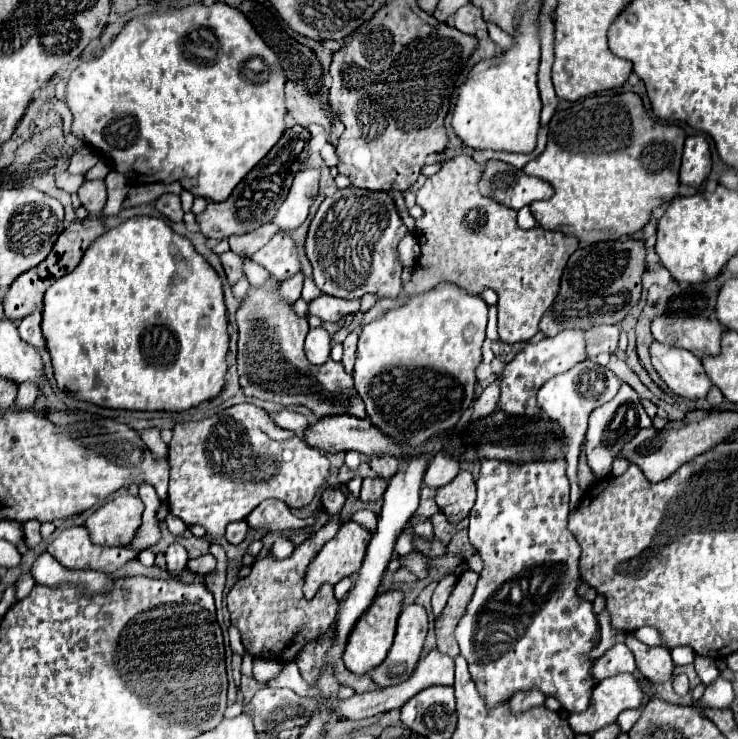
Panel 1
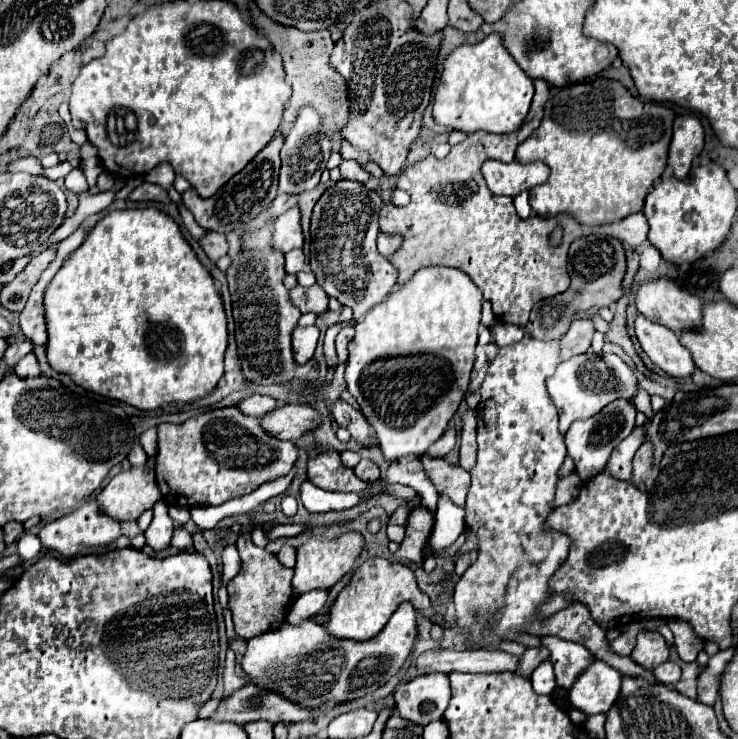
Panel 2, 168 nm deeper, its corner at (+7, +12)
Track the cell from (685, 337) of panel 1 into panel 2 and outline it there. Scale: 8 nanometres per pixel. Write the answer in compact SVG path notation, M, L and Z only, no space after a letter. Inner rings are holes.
M667 276L643 282L635 294L635 304L643 316L673 332L701 326L703 302Z

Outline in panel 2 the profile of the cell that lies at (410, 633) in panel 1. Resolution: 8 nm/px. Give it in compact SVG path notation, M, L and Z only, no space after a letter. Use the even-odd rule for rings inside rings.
M403 602L385 628L373 636L371 640L339 640L331 636L325 626L317 624L315 620L305 620L297 626L285 624L283 628L277 628L275 632L265 632L263 636L255 636L247 642L245 656L241 660L241 670L251 678L251 682L259 684L259 688L267 688L271 692L281 692L281 696L287 696L287 700L295 700L295 704L309 704L309 708L319 708L319 704L343 704L357 700L361 696L367 696L375 692L379 686L383 686L391 676L399 672L407 656L411 654L411 648L415 644L417 636L417 622L415 622L415 608L409 602Z

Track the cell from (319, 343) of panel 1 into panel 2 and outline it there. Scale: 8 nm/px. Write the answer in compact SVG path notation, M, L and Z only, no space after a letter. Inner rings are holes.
M297 326L293 330L293 360L297 364L305 364L313 358L315 346L317 346L317 338L319 338L319 328L317 326L307 326L301 328Z

